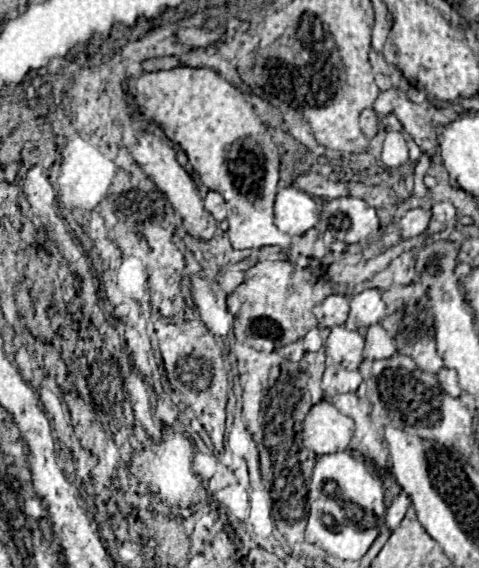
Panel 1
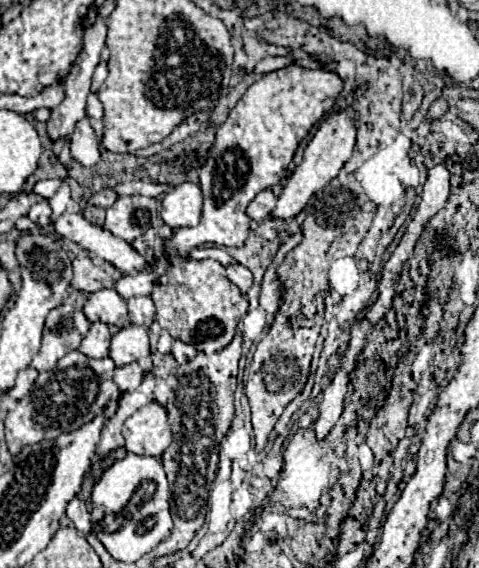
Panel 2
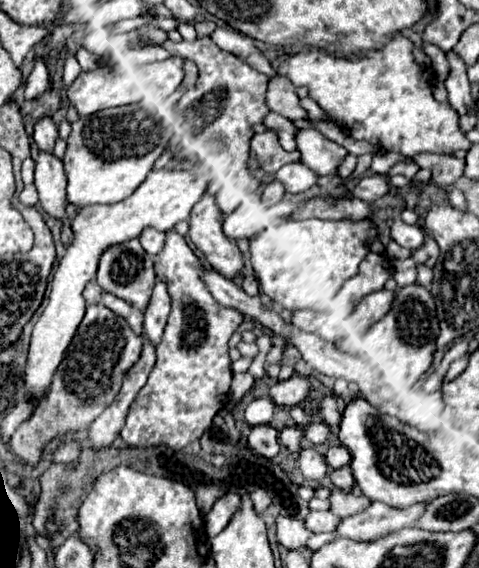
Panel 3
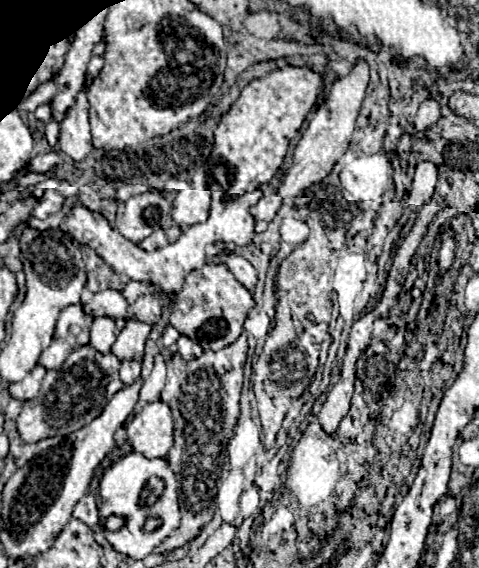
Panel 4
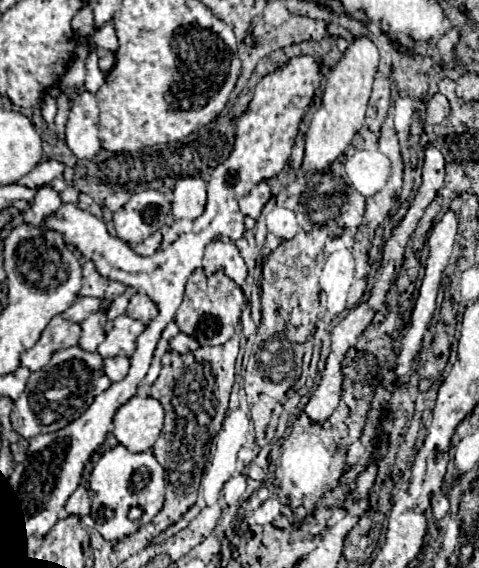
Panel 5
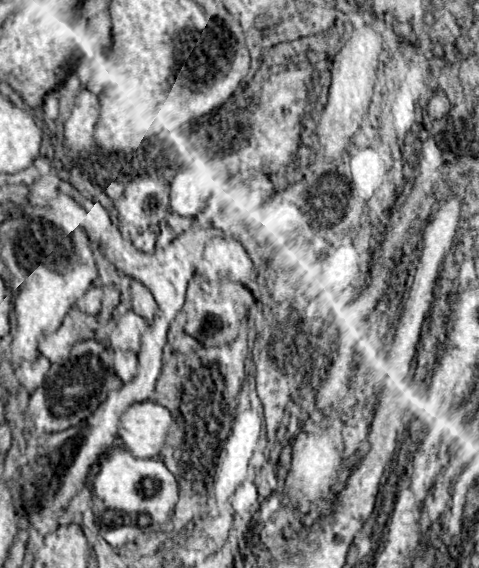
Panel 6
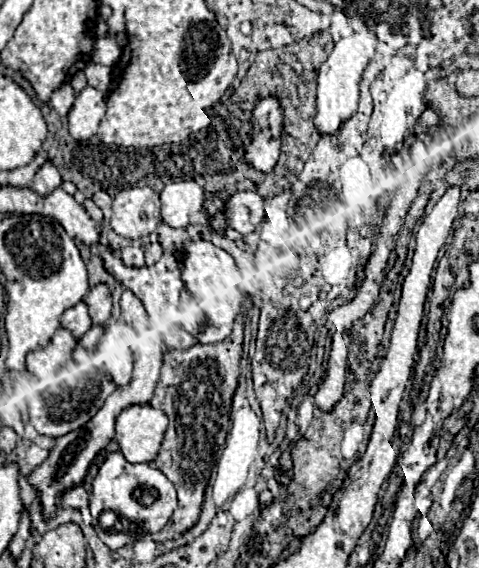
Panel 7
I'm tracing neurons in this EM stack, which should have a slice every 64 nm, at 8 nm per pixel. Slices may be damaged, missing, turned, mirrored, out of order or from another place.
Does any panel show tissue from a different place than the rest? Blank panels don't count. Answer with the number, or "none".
3

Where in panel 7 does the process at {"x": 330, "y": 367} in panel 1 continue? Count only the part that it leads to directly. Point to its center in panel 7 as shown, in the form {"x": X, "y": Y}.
{"x": 118, "y": 362}

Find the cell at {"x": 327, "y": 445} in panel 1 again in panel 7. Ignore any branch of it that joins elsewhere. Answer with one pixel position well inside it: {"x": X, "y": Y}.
{"x": 140, "y": 430}

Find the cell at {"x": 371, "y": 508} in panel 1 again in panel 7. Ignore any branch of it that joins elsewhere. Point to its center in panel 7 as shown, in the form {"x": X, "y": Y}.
{"x": 139, "y": 493}

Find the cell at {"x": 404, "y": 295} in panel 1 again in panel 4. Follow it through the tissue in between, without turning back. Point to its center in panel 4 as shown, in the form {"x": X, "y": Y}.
{"x": 73, "y": 328}

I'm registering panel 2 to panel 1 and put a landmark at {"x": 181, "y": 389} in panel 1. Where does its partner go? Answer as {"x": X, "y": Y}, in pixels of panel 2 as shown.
{"x": 294, "y": 393}

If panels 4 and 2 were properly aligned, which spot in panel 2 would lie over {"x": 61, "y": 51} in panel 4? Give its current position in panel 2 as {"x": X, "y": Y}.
{"x": 70, "y": 51}

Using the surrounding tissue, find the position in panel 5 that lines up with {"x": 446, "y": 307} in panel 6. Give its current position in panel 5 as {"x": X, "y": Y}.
{"x": 448, "y": 315}

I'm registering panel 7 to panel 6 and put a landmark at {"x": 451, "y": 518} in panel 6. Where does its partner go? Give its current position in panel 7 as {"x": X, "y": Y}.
{"x": 441, "y": 515}

